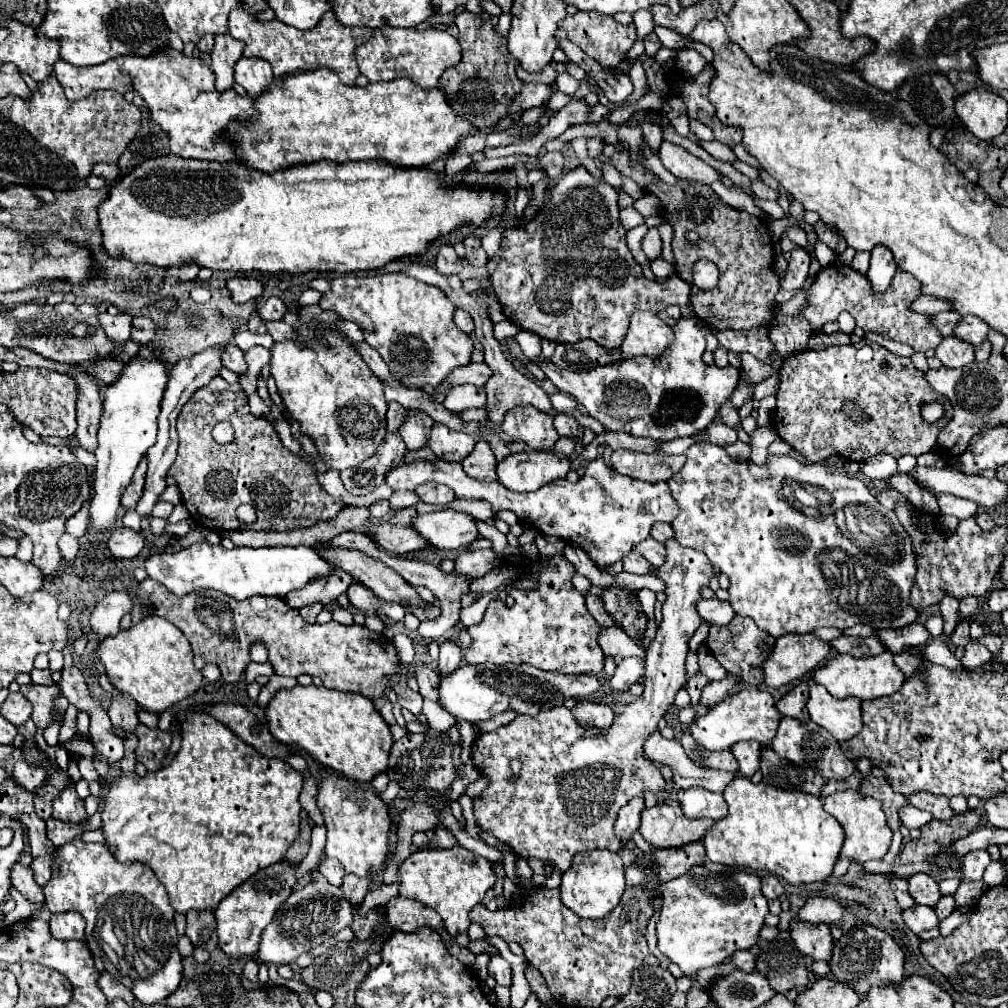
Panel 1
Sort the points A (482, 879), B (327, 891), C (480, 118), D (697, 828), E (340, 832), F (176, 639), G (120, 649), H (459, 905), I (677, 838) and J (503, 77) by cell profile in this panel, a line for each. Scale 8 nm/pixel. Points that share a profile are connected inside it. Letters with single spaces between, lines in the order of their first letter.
A H
B
C J
D I
E
F G

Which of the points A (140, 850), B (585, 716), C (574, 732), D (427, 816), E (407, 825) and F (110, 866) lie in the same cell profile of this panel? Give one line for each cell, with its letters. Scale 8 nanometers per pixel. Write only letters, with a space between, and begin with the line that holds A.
A
B
C
D E
F

